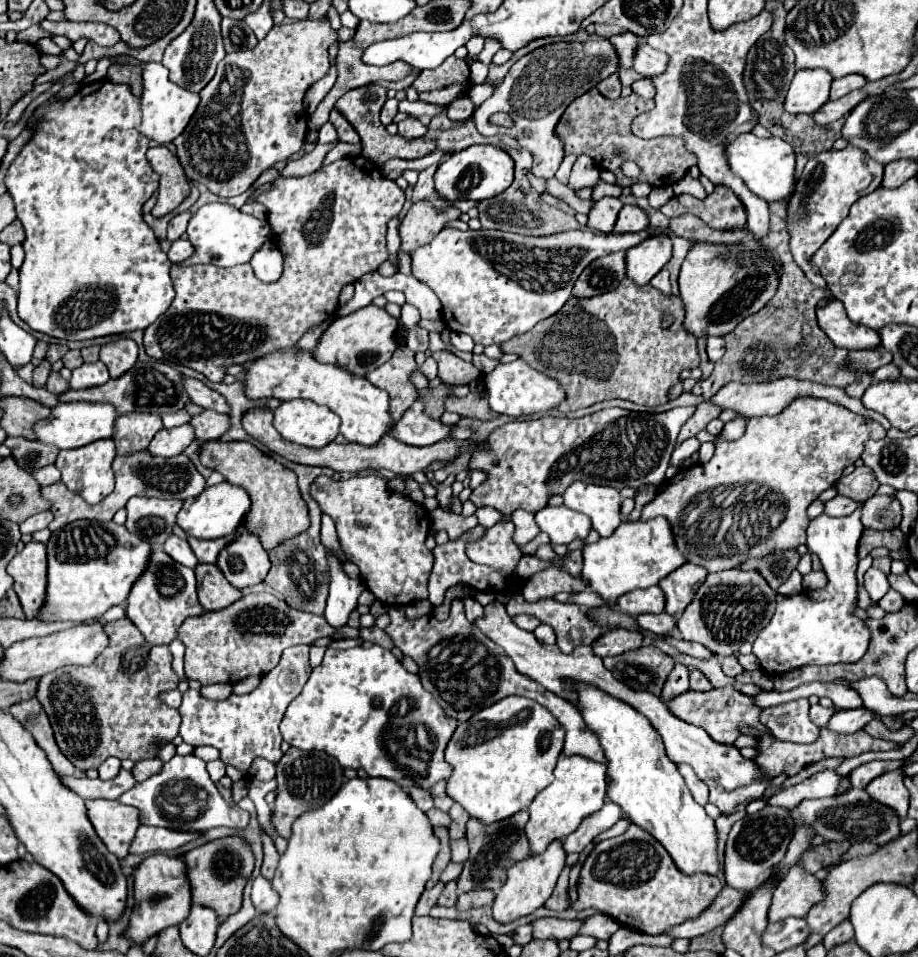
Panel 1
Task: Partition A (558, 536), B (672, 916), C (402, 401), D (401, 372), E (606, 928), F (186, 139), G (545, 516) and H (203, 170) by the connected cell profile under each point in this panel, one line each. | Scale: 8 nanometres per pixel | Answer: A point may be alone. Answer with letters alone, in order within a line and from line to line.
A G
B
C D
E
F H

